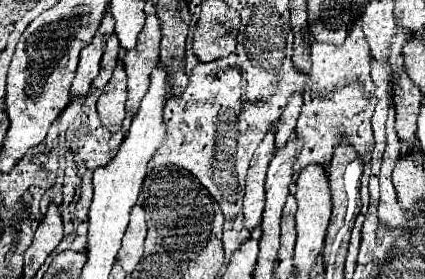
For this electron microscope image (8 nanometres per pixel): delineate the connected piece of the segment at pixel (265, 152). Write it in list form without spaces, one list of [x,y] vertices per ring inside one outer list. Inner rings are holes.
[[[274,128],[266,134],[266,138],[256,148],[248,176],[246,176],[246,192],[244,192],[244,224],[248,230],[254,230],[260,224],[262,210],[264,210],[264,178],[270,158],[274,156]]]

